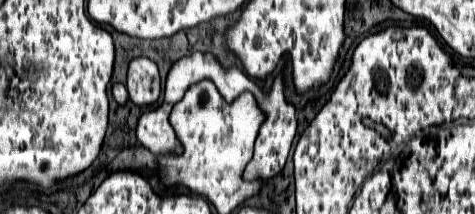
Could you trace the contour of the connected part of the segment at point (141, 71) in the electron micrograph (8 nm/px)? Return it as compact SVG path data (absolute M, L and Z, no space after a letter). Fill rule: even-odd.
M134 58L128 66L128 94L138 106L154 104L160 96L160 74L150 58Z

